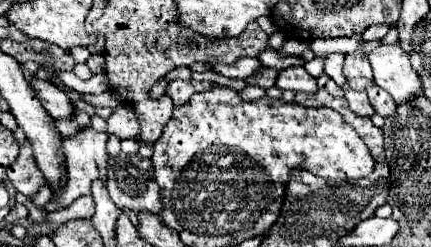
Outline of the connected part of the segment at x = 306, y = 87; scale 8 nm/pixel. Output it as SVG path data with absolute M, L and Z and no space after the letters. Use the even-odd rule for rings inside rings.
M291 66L281 70L275 86L281 90L293 90L293 92L305 92L305 94L317 92L315 78L303 66Z

